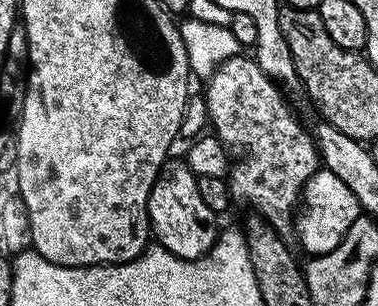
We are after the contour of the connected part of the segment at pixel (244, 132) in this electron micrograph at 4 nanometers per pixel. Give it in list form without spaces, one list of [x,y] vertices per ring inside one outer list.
[[[245,55],[222,62],[208,78],[205,105],[217,128],[214,129],[216,136],[226,146],[242,145],[249,152],[249,169],[234,168],[228,174],[230,194],[236,200],[238,197],[246,201],[253,208],[250,210],[256,211],[278,231],[285,231],[288,225],[290,228],[294,224],[295,206],[302,189],[319,168],[317,143],[312,132],[297,122],[276,83],[260,68],[264,69],[256,60],[248,61]]]

